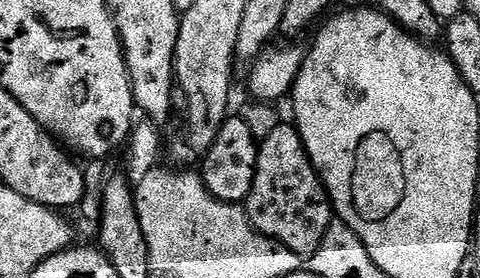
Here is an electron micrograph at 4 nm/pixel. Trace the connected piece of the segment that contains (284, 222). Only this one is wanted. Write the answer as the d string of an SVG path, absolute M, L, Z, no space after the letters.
M296 124L277 125L266 137L262 136L257 150L257 166L255 167L255 179L251 183L251 195L243 203L245 214L250 223L263 235L283 243L285 249L290 249L302 259L313 256L325 238L325 232L335 220L333 206L329 203L329 192L325 190L325 184L321 181L316 167L311 163L309 152L301 138L301 132Z

